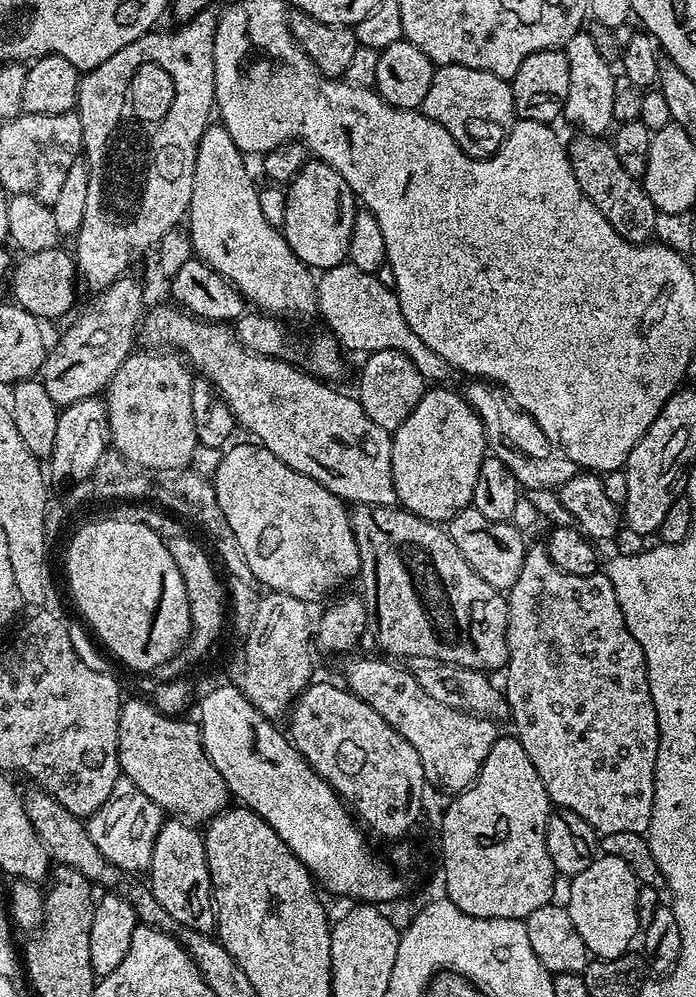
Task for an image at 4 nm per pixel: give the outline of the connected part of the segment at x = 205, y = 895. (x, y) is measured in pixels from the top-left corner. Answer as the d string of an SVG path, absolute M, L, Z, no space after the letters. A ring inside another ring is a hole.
M168 818L161 823L160 833L150 857L150 887L154 898L162 902L166 914L180 923L181 928L211 933L216 927L216 906L212 898L212 879L206 862L201 829L183 818Z

